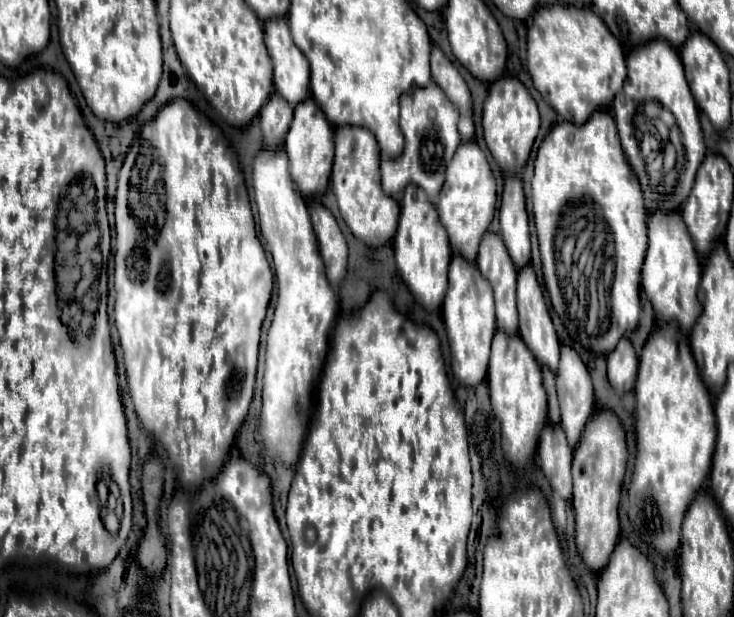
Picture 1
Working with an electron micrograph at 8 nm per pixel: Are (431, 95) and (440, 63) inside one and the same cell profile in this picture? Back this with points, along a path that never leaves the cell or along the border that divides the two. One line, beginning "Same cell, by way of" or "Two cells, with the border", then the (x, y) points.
Two cells, with the border (432, 82), (437, 83), (443, 89), (444, 94), (459, 108), (460, 119), (458, 128), (462, 142)

